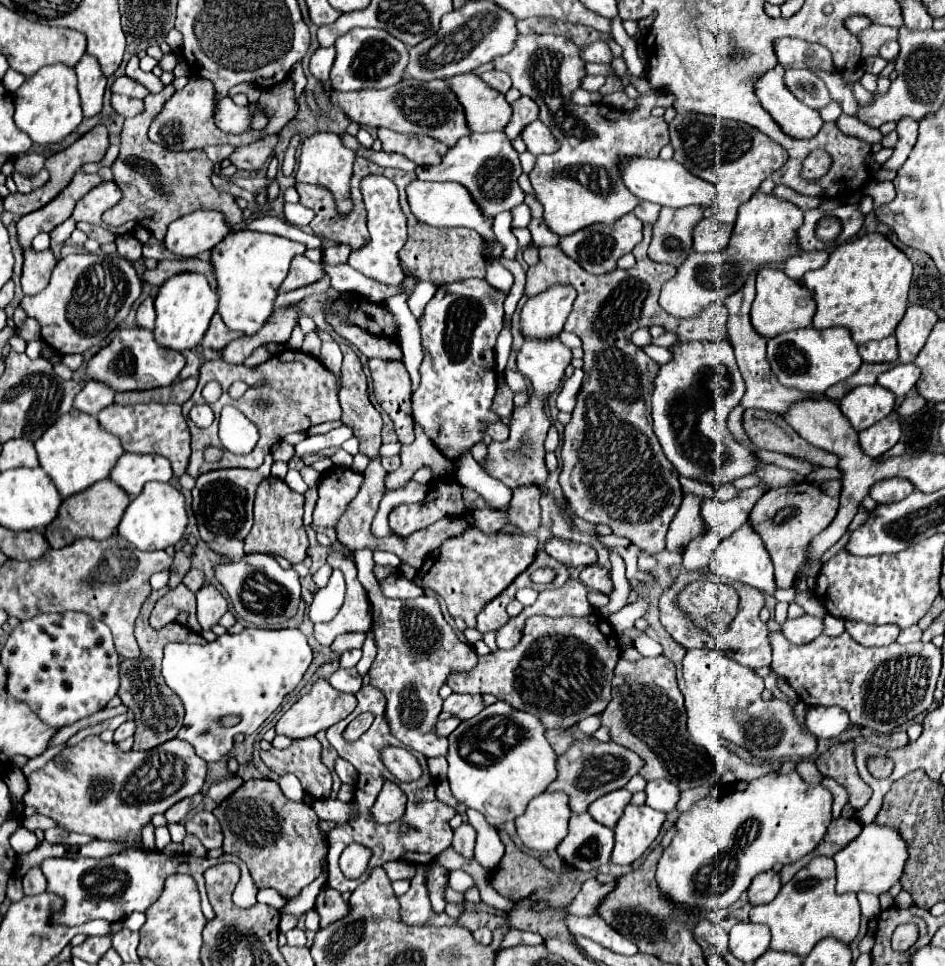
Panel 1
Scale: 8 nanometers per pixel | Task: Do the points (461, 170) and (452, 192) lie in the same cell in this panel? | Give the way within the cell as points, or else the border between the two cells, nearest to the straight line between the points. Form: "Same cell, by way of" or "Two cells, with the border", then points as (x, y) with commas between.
Two cells, with the border (418, 178), (423, 181), (452, 181), (461, 183), (471, 192), (476, 206), (479, 206), (480, 210), (483, 210), (483, 213), (488, 218), (494, 218)

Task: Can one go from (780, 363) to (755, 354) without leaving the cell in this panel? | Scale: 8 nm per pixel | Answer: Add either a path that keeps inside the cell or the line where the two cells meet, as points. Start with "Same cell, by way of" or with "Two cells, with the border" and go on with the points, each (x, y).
Two cells, with the border (767, 340), (766, 358), (771, 366), (771, 371), (779, 380), (779, 383), (782, 383), (785, 387), (795, 388), (803, 393), (812, 394), (812, 396)

